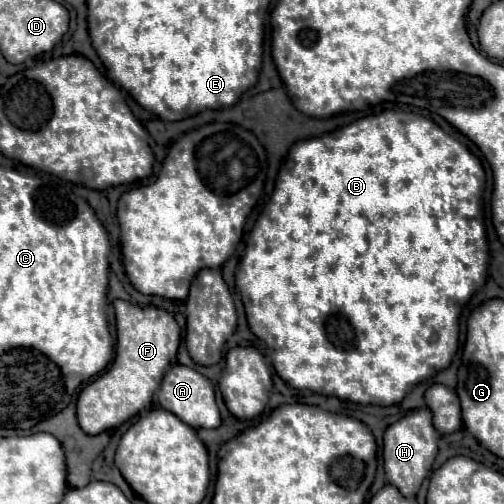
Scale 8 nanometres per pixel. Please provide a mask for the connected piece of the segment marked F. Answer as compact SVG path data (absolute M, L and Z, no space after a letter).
M114 300L114 310L118 328L114 364L78 396L78 424L86 434L100 434L118 428L122 422L150 406L180 344L180 328L166 310L154 306L132 306L124 300Z

